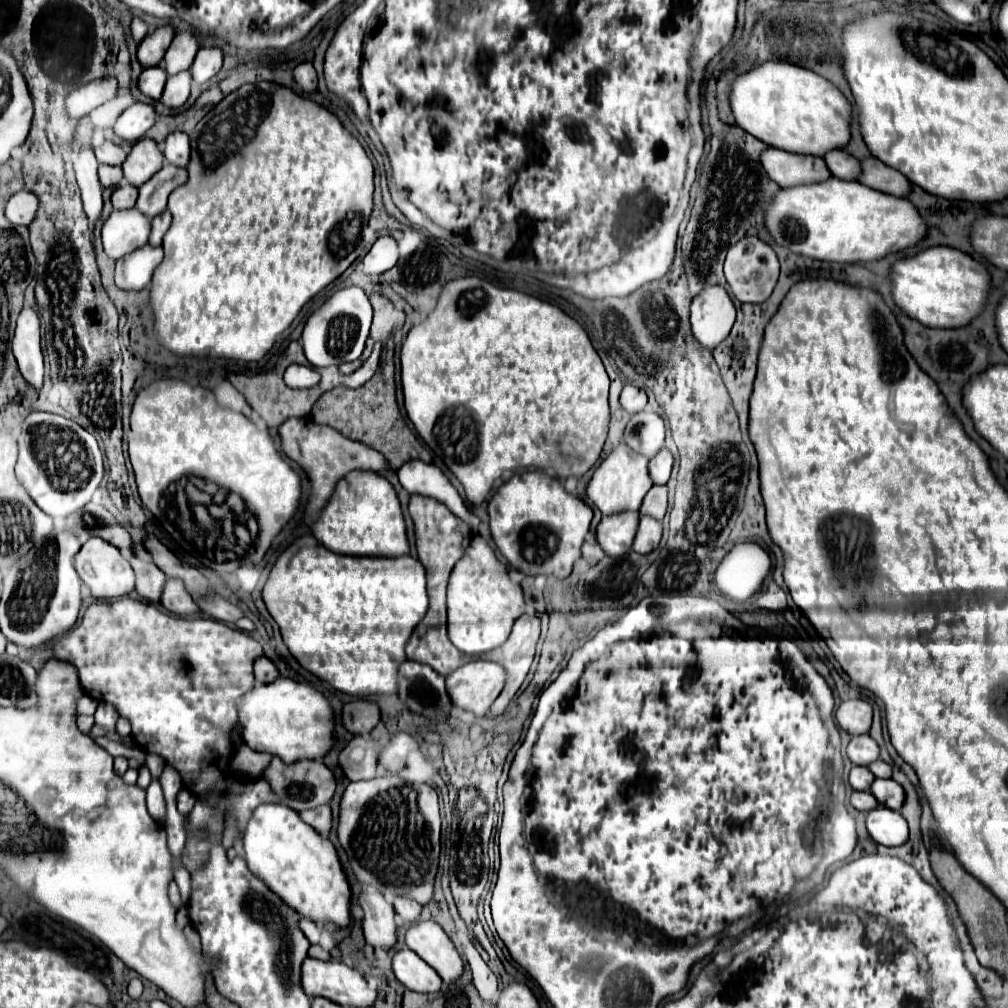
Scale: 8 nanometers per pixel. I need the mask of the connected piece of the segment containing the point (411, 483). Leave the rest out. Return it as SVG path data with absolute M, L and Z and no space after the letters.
M411 460L405 462L399 472L399 482L409 494L421 494L421 496L431 496L439 502L445 502L447 508L453 510L464 522L471 526L473 534L477 534L480 520L469 508L463 504L463 498L457 494L449 478L441 472L441 468L433 464L425 464L423 460Z

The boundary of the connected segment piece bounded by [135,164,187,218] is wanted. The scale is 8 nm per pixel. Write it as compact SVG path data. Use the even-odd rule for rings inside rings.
M165 164L149 182L139 188L139 200L135 204L137 210L155 218L167 208L169 194L187 182L187 168L177 168L173 164Z

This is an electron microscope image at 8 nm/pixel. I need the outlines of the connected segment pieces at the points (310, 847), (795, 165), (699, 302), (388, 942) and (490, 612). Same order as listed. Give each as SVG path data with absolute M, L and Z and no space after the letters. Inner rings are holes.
M261 804L243 834L243 852L251 872L261 878L287 906L291 906L299 916L313 920L319 926L335 924L337 928L347 928L351 924L351 886L347 874L341 866L339 854L329 838L323 838L309 824L305 824L295 810L283 804Z
M769 148L761 154L761 164L781 188L825 182L831 178L825 160L819 156L801 156L779 148Z
M723 286L703 288L691 304L691 326L695 338L713 350L727 338L735 322L735 306Z
M363 892L359 904L365 912L363 916L363 932L367 944L373 948L393 948L397 942L397 924L395 910L385 898L375 898L379 894Z
M474 535L447 586L447 634L461 652L483 654L501 646L509 638L513 622L525 612L523 590L511 582L507 572L501 553L495 553L480 535Z

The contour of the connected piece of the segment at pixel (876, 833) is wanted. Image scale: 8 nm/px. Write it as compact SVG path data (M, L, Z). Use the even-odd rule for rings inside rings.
M877 806L867 814L867 830L873 840L883 846L899 846L909 838L907 820L899 812L887 810L885 806Z

